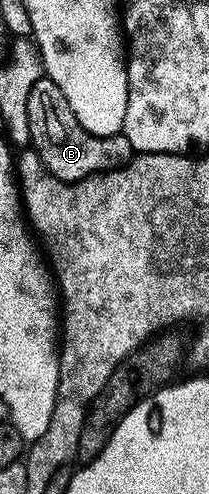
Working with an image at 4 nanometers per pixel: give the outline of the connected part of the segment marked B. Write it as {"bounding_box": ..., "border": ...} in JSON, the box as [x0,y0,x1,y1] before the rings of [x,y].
{"bounding_box":[28,81,136,183],"border":[[[41,81],[32,89],[28,100],[28,122],[32,149],[40,157],[42,166],[65,183],[79,183],[81,179],[91,179],[94,175],[119,171],[136,155],[124,133],[112,137],[96,137],[88,133],[84,125],[80,125],[76,113],[72,113],[68,97],[64,97],[58,86],[49,81]]]}

